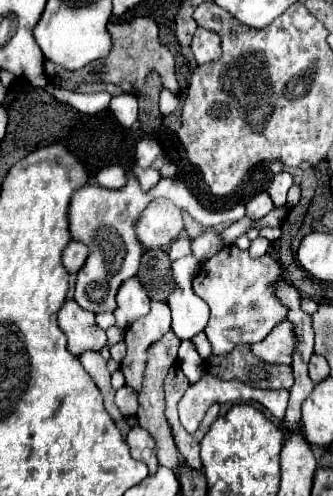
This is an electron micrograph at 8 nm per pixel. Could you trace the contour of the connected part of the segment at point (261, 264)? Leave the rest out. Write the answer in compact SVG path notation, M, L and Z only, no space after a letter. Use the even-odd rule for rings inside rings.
M230 244L216 256L202 262L198 276L194 278L194 292L210 306L210 320L204 328L212 354L224 356L238 344L254 344L268 336L268 332L286 318L284 306L272 298L270 282L282 274L278 262L268 254L250 258L248 250L240 250Z

